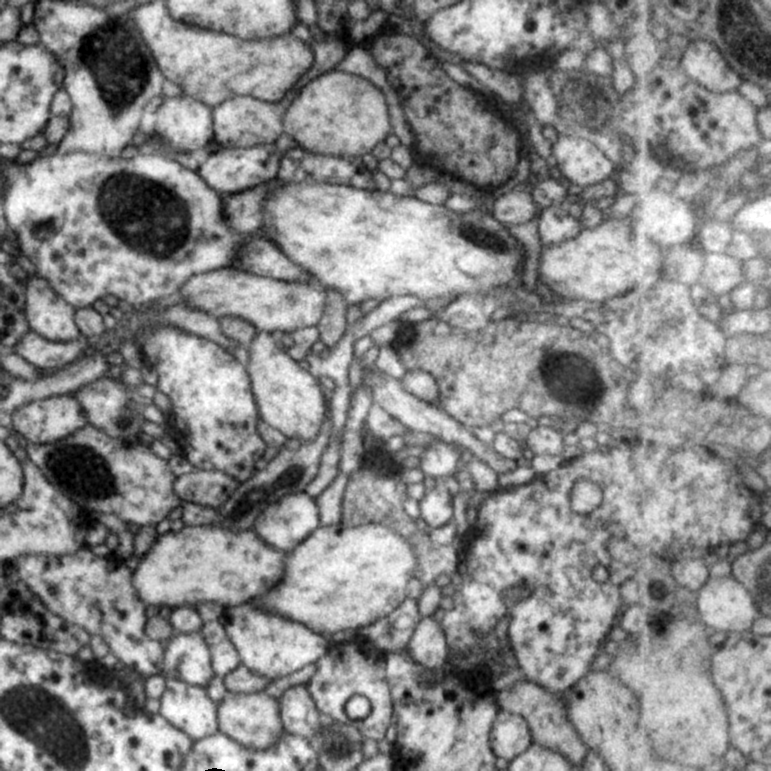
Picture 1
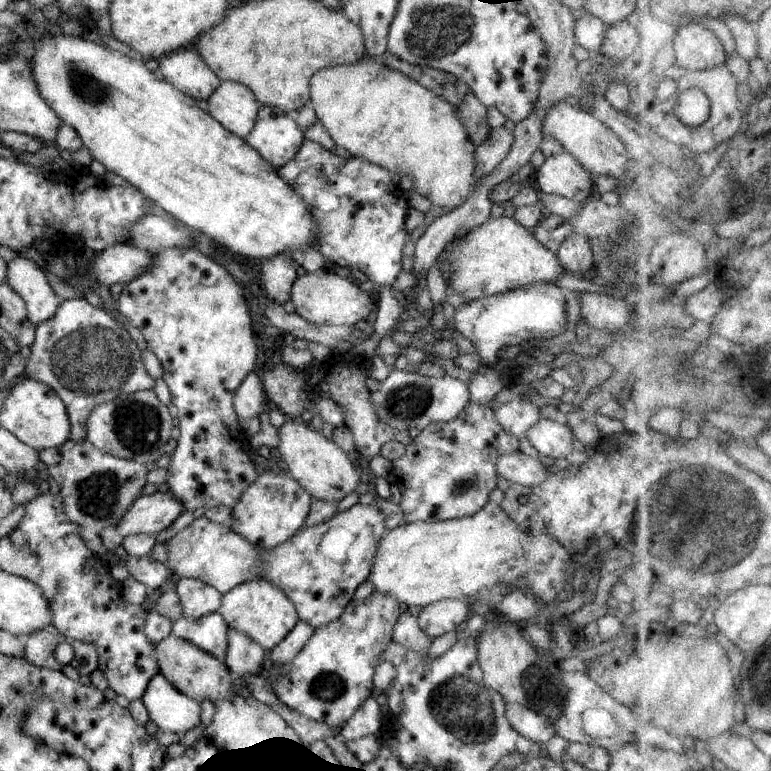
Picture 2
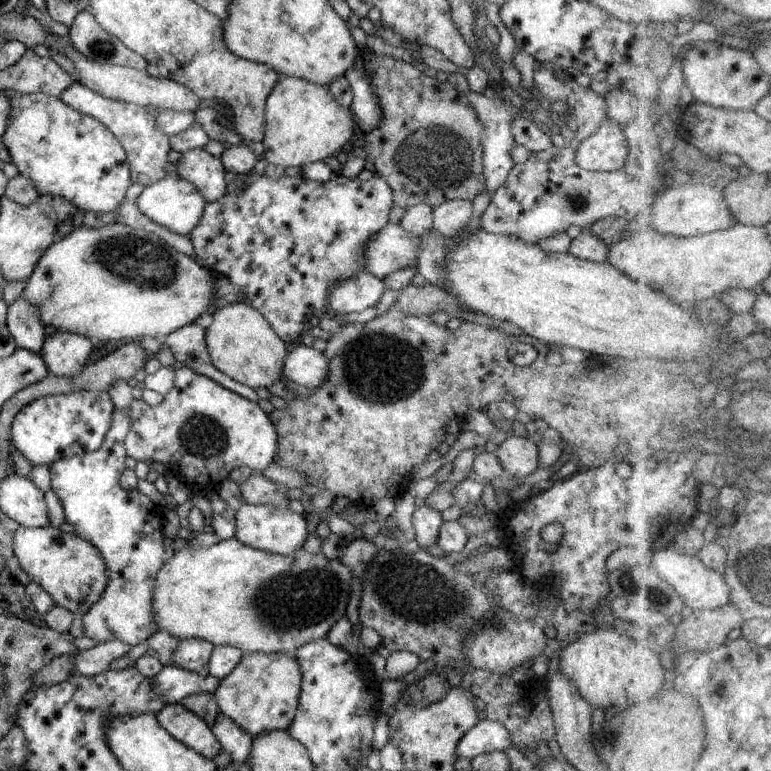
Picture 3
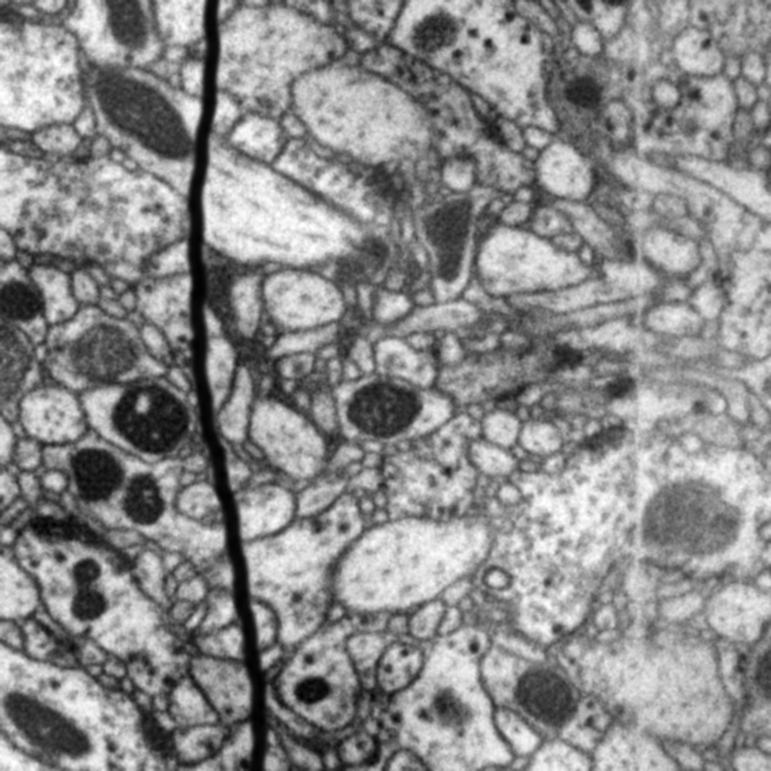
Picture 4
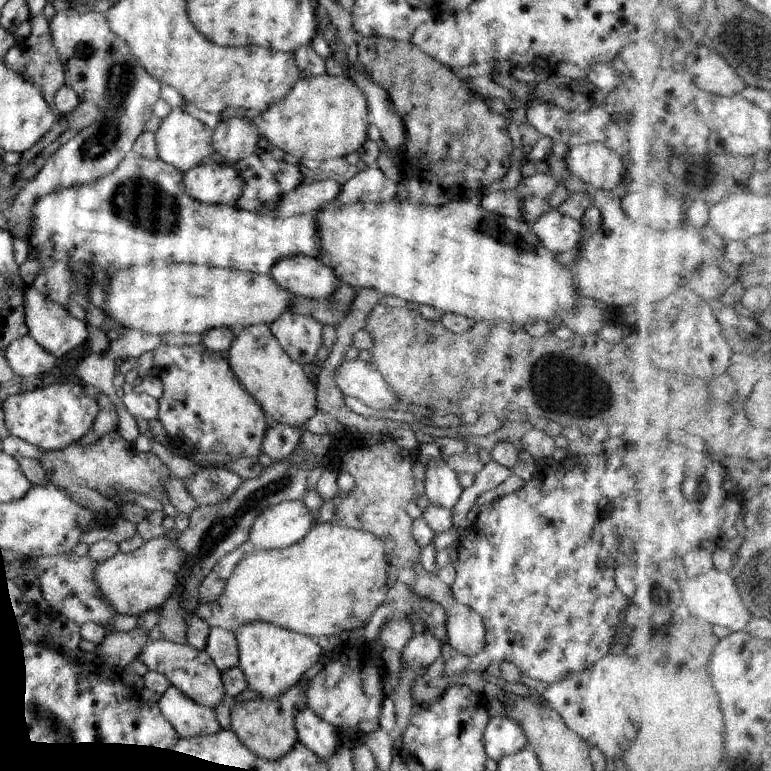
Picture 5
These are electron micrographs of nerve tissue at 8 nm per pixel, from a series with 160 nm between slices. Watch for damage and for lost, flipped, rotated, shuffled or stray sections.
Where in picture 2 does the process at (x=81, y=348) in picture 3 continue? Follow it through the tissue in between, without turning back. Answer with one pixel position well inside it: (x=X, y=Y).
(x=29, y=281)

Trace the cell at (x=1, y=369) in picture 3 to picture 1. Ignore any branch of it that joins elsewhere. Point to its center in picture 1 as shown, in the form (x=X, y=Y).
(x=46, y=355)

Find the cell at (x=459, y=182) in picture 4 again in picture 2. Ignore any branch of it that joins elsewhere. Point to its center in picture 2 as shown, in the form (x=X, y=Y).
(x=500, y=141)

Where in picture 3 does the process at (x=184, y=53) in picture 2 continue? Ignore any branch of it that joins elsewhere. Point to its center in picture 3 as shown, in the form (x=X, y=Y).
(x=207, y=171)

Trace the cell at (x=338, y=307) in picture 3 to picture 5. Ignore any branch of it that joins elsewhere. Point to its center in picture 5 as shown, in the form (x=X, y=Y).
(x=305, y=276)

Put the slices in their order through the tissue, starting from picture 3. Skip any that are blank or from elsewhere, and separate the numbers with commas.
3, 5, 1, 4, 2

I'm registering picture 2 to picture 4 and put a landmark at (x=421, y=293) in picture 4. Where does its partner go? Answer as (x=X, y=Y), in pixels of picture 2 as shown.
(x=432, y=292)

